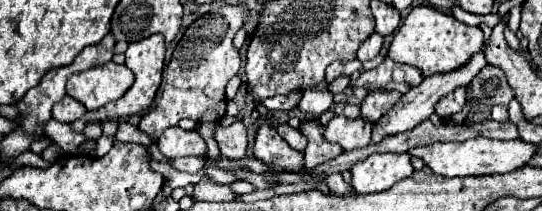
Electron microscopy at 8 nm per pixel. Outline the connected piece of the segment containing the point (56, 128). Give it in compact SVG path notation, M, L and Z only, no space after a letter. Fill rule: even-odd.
M54 118L46 124L46 134L50 138L54 138L54 142L68 154L74 154L76 148L86 140L84 134L76 134L70 130L70 124L62 124L62 122L56 122Z

